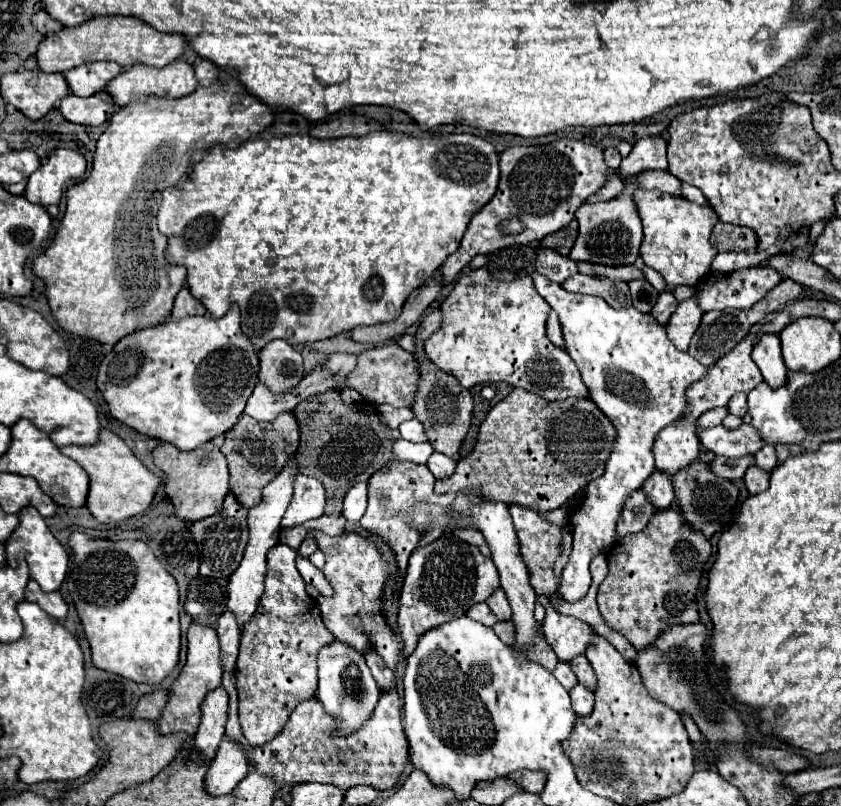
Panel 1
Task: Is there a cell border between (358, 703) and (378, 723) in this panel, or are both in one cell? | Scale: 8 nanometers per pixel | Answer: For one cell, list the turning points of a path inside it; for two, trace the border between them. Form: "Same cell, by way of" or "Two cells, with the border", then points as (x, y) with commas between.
Two cells, with the border (334, 730), (335, 734), (339, 736), (350, 736), (360, 731), (373, 715), (373, 710), (377, 707), (377, 702), (380, 700), (382, 692)

